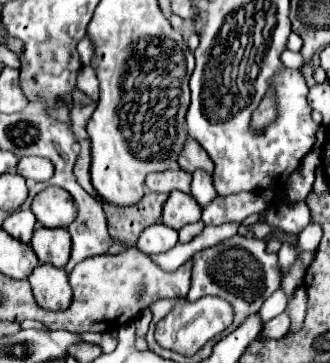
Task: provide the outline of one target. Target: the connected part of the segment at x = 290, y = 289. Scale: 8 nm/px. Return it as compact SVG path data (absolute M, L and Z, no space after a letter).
M298 256L296 262L294 262L294 266L282 278L282 290L284 290L284 294L294 294L296 288L298 288L298 284L302 282L302 276L304 276L304 264L302 264L302 260Z

